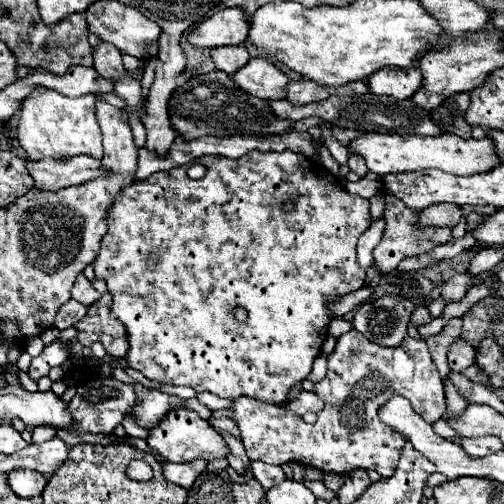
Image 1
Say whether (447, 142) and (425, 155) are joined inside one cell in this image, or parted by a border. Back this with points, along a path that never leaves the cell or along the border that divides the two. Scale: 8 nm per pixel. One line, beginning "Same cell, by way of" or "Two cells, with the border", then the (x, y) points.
Same cell, by way of (436, 146)

